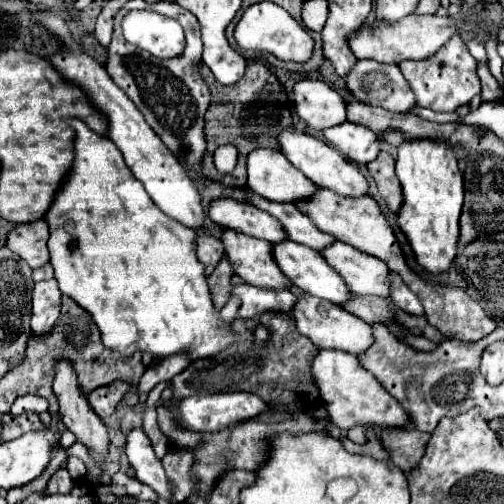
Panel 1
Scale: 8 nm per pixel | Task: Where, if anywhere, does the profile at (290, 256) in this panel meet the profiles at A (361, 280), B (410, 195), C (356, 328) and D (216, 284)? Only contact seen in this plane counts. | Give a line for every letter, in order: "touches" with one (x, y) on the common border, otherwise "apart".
A: touches (336, 272)
B: apart
C: touches (324, 299)
D: apart

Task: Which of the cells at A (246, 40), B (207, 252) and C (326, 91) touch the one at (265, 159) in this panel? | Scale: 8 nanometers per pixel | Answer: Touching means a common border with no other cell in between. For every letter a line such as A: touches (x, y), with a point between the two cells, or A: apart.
A: apart
B: apart
C: apart

